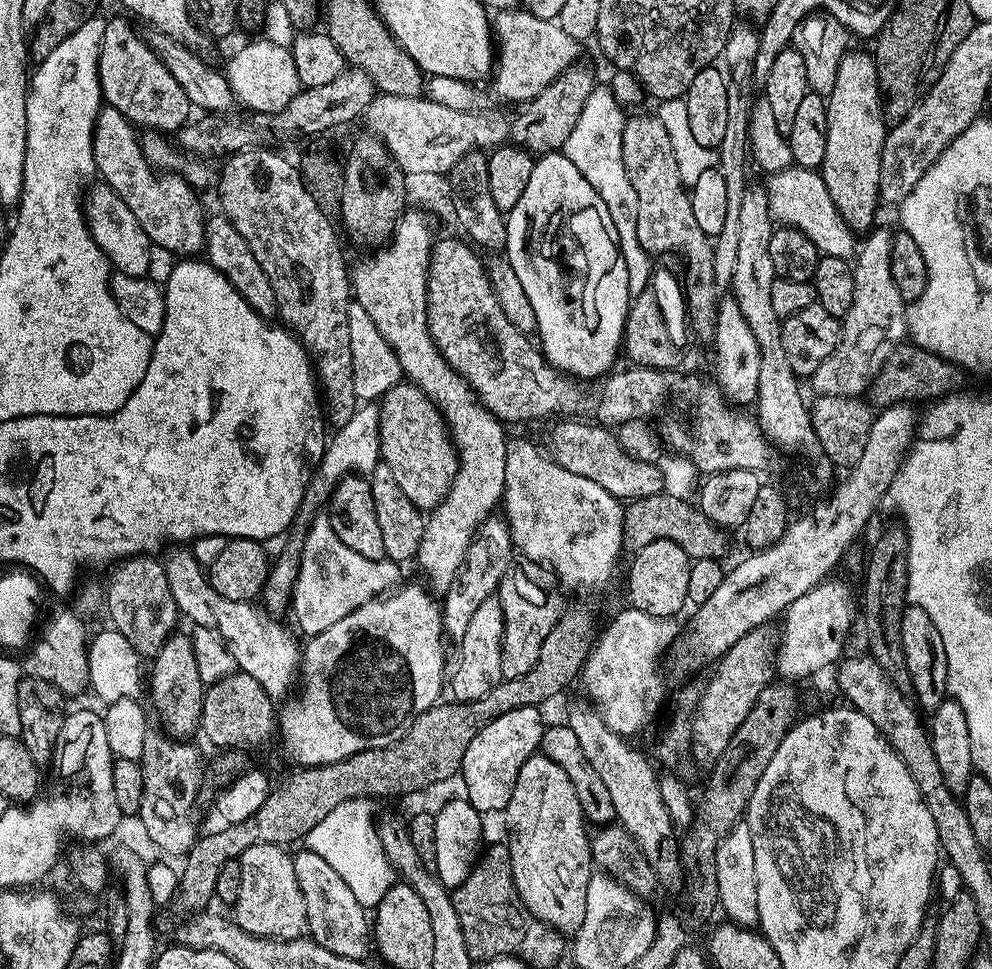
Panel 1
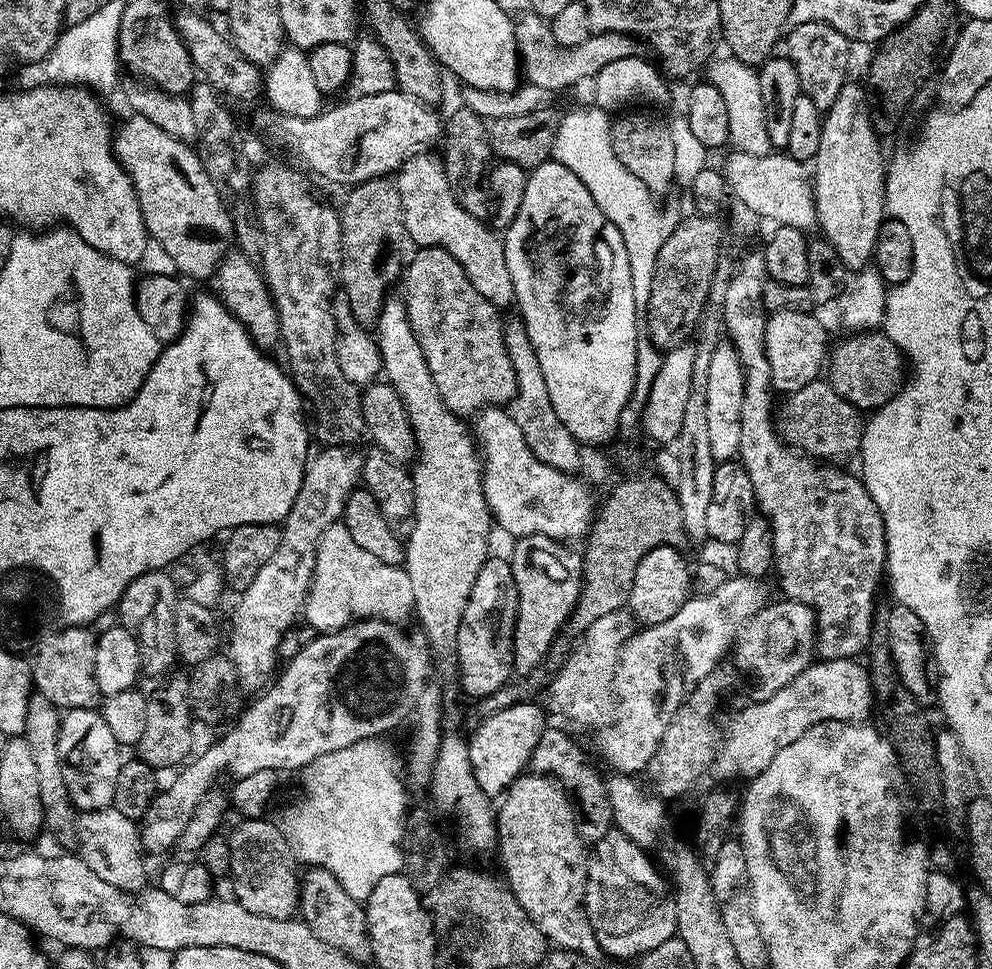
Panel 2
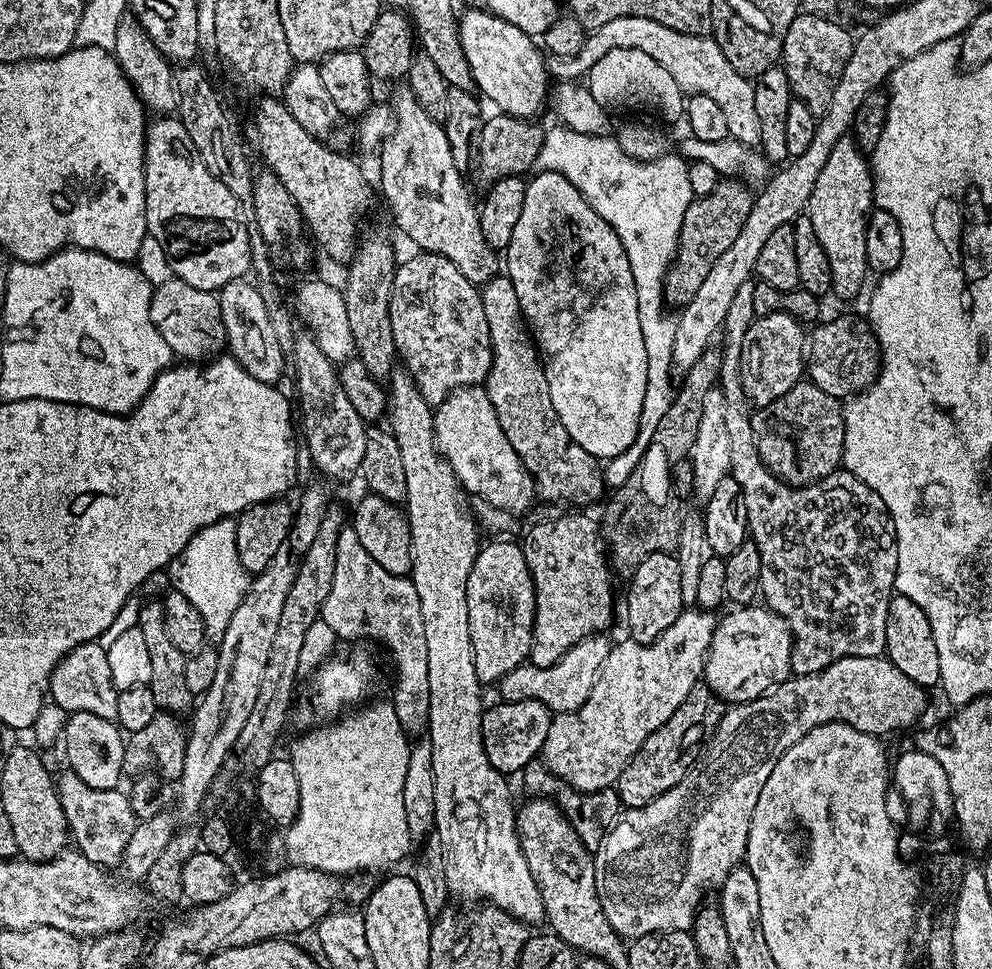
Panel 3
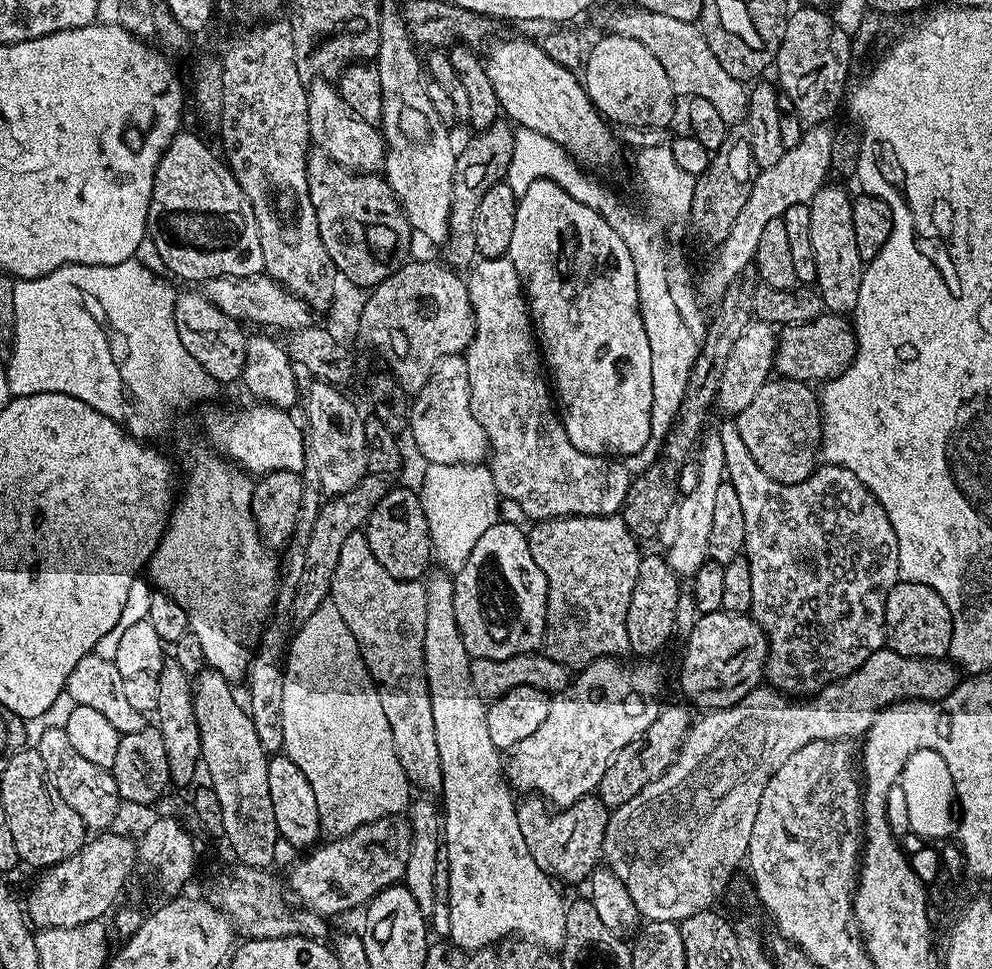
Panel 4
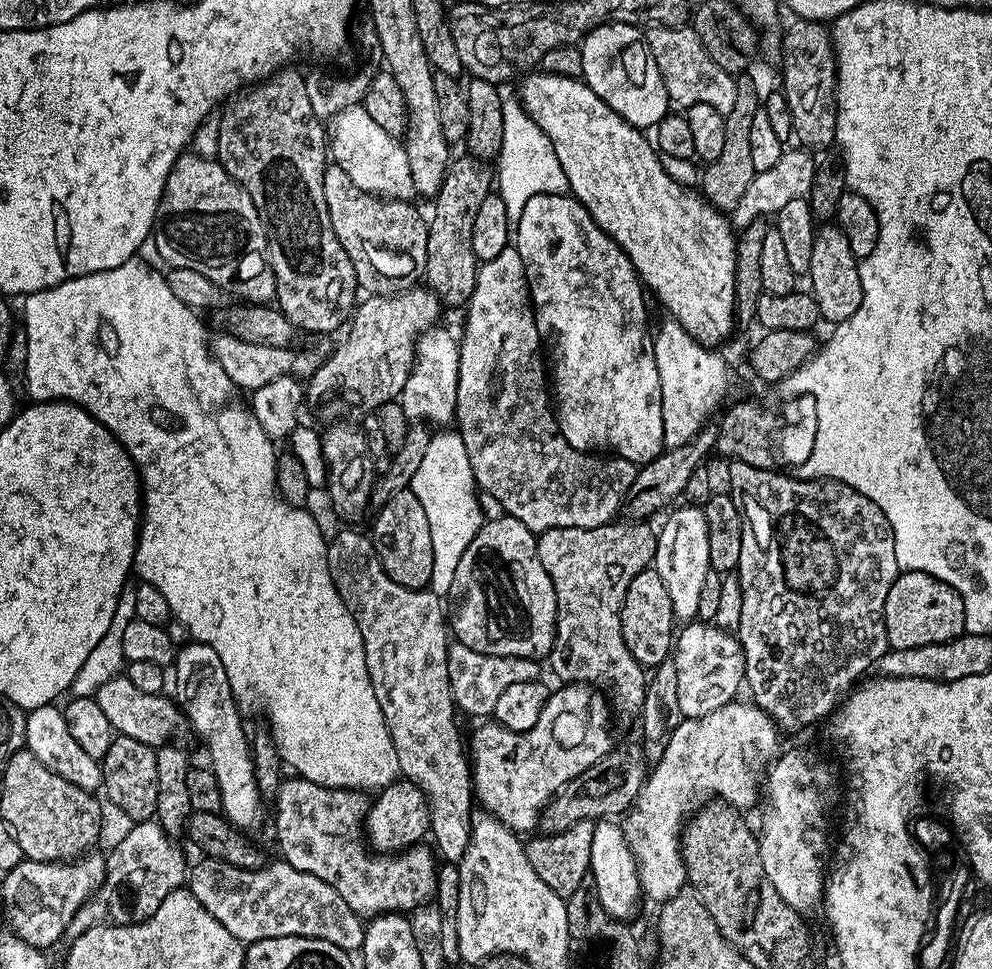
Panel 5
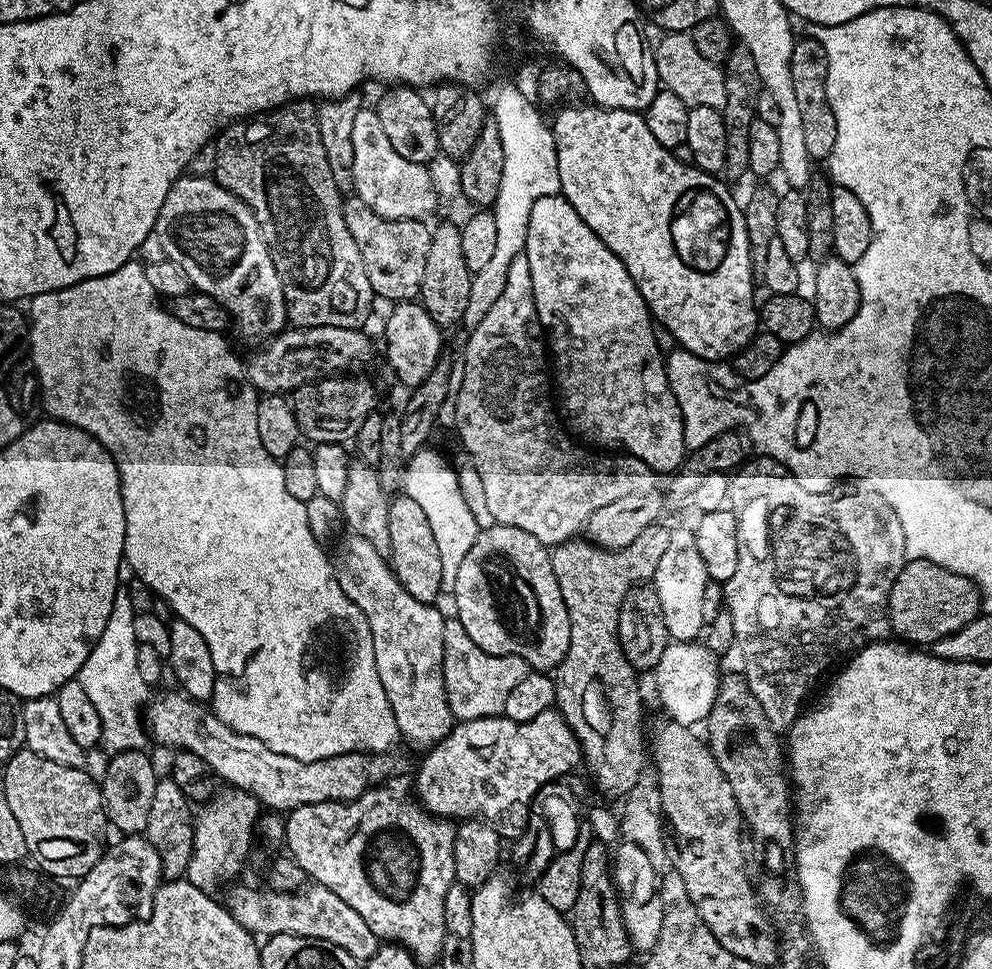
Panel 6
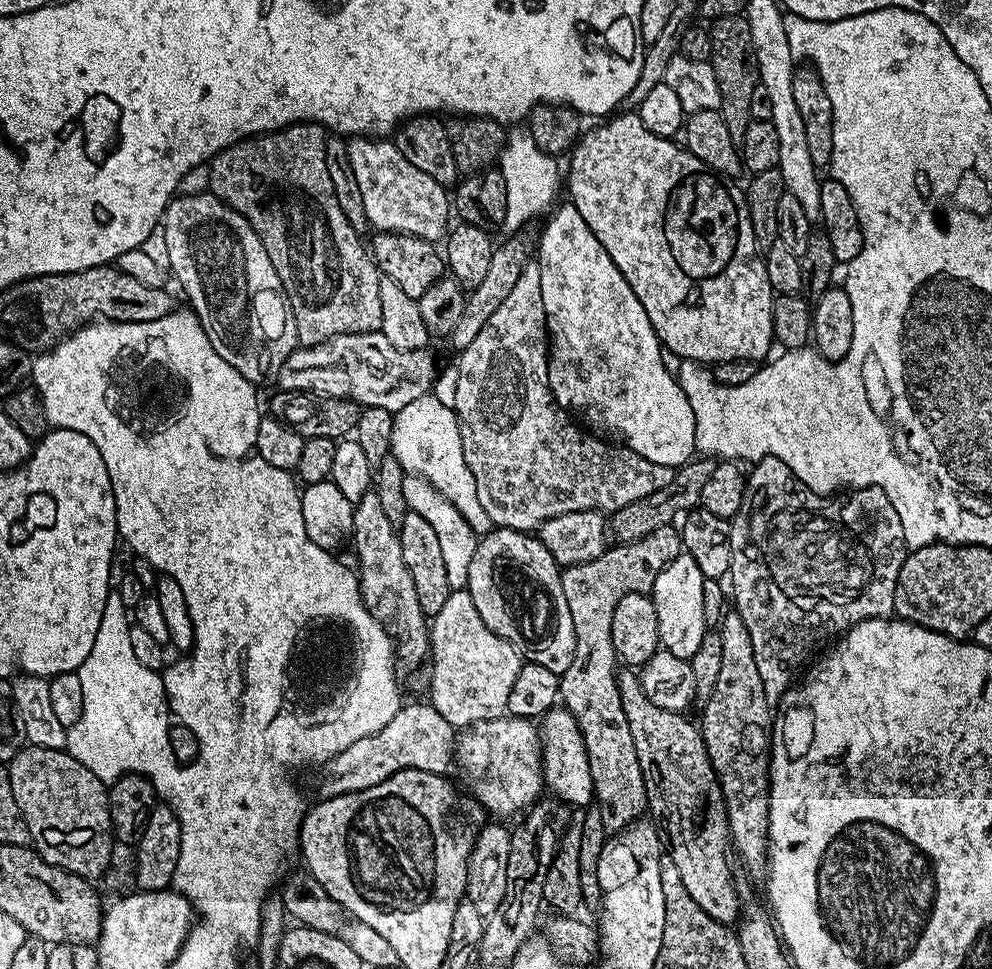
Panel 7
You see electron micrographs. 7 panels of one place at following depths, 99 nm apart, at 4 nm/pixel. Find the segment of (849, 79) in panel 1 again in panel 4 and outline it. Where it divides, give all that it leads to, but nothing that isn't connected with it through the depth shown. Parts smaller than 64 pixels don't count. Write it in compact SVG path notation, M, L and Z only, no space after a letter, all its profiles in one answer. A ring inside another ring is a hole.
M832 182L823 186L814 194L810 210L810 242L814 246L814 263L818 265L818 274L814 285L820 293L825 309L829 313L852 314L858 306L858 290L862 286L862 274L866 262L858 254L858 242L854 239L854 210L852 209L852 196L847 192L846 187L839 183Z

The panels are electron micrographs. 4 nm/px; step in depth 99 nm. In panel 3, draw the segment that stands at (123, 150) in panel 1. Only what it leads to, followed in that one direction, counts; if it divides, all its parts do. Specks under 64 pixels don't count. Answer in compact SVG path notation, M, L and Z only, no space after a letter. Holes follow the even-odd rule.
M156 118L156 120L147 125L144 134L144 181L146 182L146 202L144 203L144 213L146 214L146 226L148 227L148 236L151 239L156 239L158 247L164 251L164 256L168 259L168 264L172 267L171 275L177 280L186 282L190 286L195 286L197 290L206 290L207 292L219 293L222 286L226 286L226 282L234 282L235 280L243 280L249 275L251 269L251 250L250 250L250 238L248 237L248 225L249 221L244 220L244 213L246 208L240 204L238 198L234 196L207 169L206 163L198 154L198 150L195 148L194 143L190 140L190 135L186 132L186 128L177 118Z

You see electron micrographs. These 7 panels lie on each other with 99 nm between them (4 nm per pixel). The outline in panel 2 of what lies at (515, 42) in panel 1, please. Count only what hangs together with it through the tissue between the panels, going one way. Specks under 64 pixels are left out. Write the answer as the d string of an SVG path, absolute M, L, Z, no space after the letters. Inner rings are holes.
M527 14L515 21L516 49L520 52L522 76L527 83L542 86L543 90L557 94L563 88L572 88L583 80L591 81L610 62L618 58L630 58L637 55L637 41L625 32L598 32L582 46L562 46L556 43L549 21L543 16Z

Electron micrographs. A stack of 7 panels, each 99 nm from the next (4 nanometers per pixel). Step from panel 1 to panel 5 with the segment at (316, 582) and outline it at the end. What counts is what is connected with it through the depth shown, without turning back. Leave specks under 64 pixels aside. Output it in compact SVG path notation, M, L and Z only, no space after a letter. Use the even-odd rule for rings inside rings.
M360 530L340 532L331 537L328 544L328 569L342 602L350 610L366 650L366 670L382 706L390 738L394 742L394 754L398 754L400 776L414 781L428 798L428 811L432 817L431 839L436 839L434 848L448 862L459 862L466 854L472 837L474 815L474 785L470 775L470 764L466 759L466 748L460 745L460 728L456 725L458 709L452 700L452 687L448 677L448 646L450 628L446 623L446 608L440 605L441 597L428 588L398 586L382 566L376 547Z

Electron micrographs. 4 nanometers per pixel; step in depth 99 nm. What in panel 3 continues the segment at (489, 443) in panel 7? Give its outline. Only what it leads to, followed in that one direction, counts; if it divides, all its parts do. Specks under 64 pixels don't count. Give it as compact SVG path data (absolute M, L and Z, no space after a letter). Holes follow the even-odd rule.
M497 274L480 288L480 297L486 310L486 322L490 322L492 343L492 365L486 381L488 397L506 438L510 438L510 446L514 446L518 458L536 483L537 497L544 502L561 500L564 504L594 503L600 495L605 495L604 473L597 460L572 442L570 434L566 434L566 426L562 426L562 418L558 418L558 410L554 410L554 402L550 402L550 386L546 382L542 357L520 309L518 294L514 294L514 282L510 282L506 274Z

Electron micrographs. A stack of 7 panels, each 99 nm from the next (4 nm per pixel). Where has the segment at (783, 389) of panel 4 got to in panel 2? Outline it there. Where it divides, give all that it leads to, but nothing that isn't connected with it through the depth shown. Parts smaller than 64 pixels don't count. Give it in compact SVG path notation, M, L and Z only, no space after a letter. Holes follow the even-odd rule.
M818 378L802 386L802 390L791 393L785 400L788 401L781 408L779 405L774 420L776 431L785 444L809 458L831 462L836 466L843 465L843 460L848 460L851 456L853 459L859 453L865 421L856 407L846 398L839 397L828 382Z

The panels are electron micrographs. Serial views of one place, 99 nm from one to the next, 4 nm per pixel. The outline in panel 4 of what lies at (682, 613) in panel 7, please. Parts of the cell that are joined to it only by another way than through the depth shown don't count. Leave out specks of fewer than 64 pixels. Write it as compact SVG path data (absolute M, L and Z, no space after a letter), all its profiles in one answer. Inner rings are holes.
M712 430L712 433L707 436L708 433L699 441L698 452L700 450L700 455L697 455L694 460L698 464L697 486L690 494L679 497L678 507L674 512L676 533L672 536L672 545L669 546L668 552L666 551L668 564L681 578L692 578L708 560L708 543L710 542L710 525L714 519L714 502L718 486L726 483L720 433Z

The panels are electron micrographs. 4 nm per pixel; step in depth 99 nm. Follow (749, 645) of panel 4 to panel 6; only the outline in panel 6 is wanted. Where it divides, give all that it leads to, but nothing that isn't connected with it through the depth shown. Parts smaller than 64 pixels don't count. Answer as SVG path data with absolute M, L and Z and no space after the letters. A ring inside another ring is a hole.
M678 640L668 643L654 669L654 676L660 704L669 712L667 715L672 722L697 726L696 724L703 725L707 721L722 679L722 671L716 665L716 660L717 653L708 649L703 642Z

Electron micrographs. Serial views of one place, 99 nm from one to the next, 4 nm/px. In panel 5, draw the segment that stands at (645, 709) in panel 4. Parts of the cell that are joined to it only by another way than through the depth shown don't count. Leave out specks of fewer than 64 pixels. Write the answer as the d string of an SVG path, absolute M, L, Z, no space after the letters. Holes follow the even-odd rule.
M579 682L574 684L564 684L560 689L553 691L549 695L546 706L542 710L542 714L538 718L538 722L534 722L534 726L530 726L530 730L525 732L515 732L509 728L504 728L501 724L495 722L484 722L480 729L472 736L472 748L470 744L470 775L474 785L474 796L477 801L480 800L485 804L487 811L491 815L497 816L500 821L505 824L507 828L511 828L517 834L531 833L533 829L539 825L540 817L543 813L545 804L560 791L564 785L569 784L574 778L578 778L578 774L582 774L586 770L590 770L590 766L594 766L594 762L598 762L602 757L607 756L609 752L613 751L614 744L612 744L612 728L608 725L608 708L610 712L610 704L606 699L605 693L599 687L591 684L581 684Z

